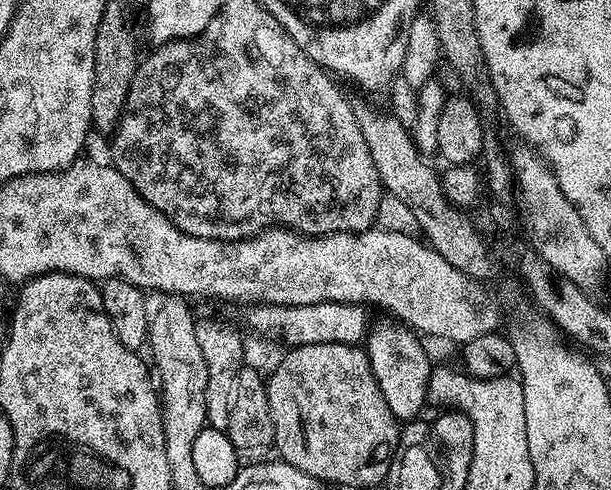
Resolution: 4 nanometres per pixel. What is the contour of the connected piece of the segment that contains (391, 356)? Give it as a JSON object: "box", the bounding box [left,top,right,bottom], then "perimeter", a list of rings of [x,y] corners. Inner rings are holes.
{"box":[365,320,433,420],"perimeter":[[[386,320],[370,327],[365,349],[371,361],[373,376],[388,404],[389,412],[398,420],[415,420],[420,417],[423,405],[428,405],[427,386],[431,383],[433,362],[423,351],[420,335],[411,327],[395,320]]]}

